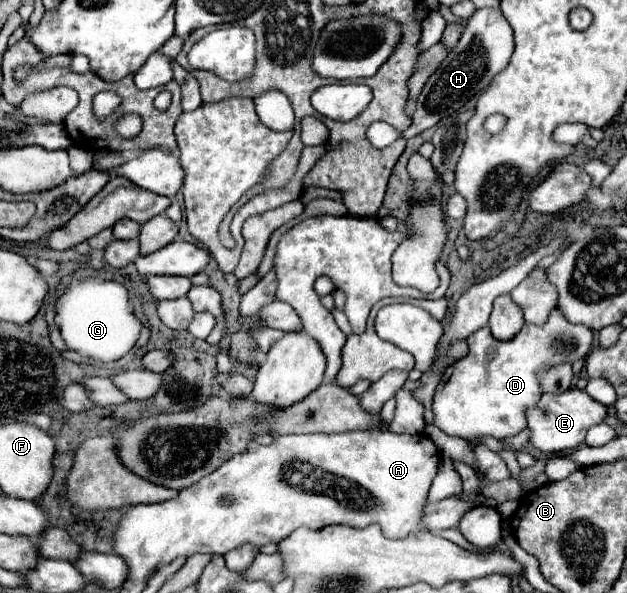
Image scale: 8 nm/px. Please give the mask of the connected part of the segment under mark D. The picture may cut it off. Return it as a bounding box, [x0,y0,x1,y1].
[433,309,595,439]

